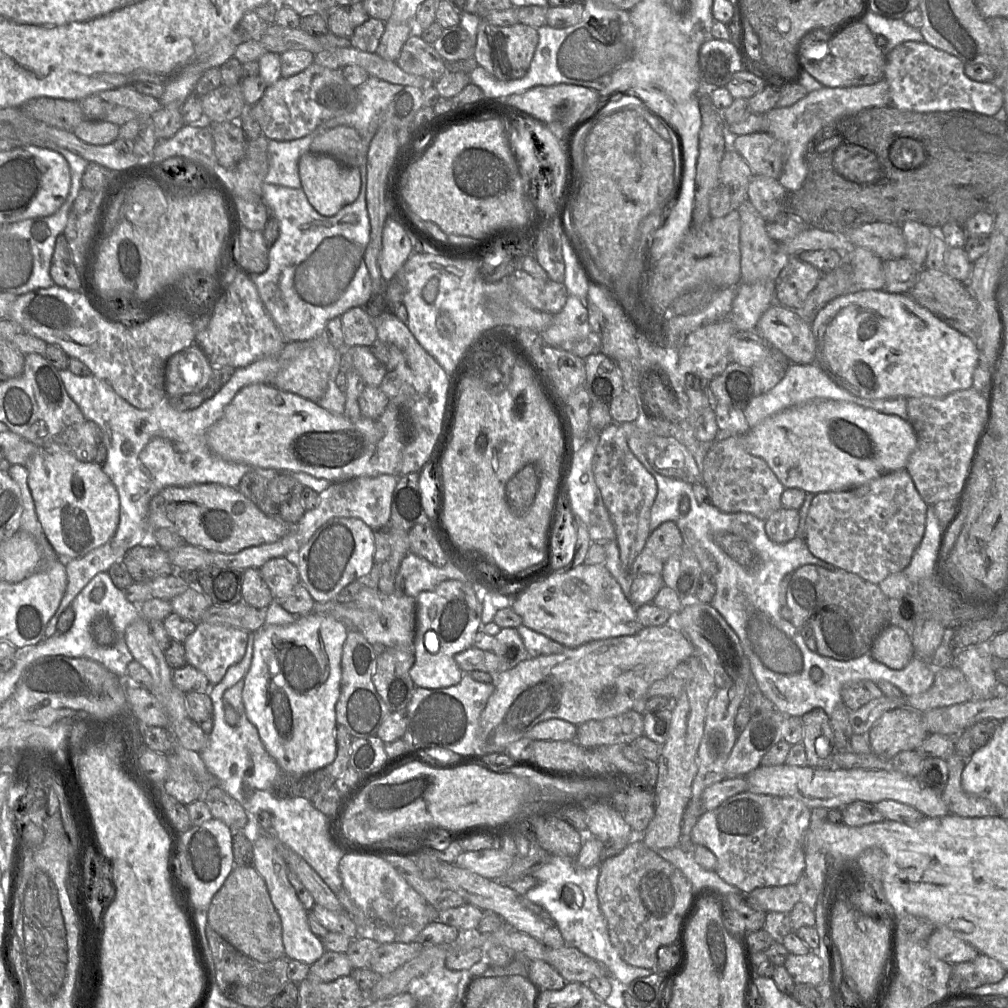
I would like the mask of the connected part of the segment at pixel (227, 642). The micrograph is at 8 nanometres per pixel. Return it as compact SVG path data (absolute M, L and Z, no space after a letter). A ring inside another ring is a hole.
M199 621L194 632L183 643L187 664L201 671L210 685L217 684L223 679L227 670L244 657L249 633L255 632Z

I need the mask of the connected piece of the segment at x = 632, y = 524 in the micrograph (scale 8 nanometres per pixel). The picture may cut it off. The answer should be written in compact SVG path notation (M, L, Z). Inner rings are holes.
M635 421L612 422L601 432L593 458L595 482L615 528L622 567L627 571L630 571L635 558L645 548L650 535L651 507L657 493L654 478L628 447L628 438L635 428Z

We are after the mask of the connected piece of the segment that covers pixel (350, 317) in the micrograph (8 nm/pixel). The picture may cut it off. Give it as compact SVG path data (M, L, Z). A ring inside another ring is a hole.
M354 307L341 317L345 346L371 346L377 340L376 321L363 307Z

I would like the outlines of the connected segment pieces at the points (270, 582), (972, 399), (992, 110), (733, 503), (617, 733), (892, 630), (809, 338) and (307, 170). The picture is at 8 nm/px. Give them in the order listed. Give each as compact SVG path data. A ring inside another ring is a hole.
M285 557L272 558L259 570L276 599L289 597L300 583L297 565Z
M973 387L955 391L944 397L907 398L908 421L917 435L917 447L906 470L927 505L958 499L966 482L969 465L989 416L989 401Z
M906 41L885 56L884 80L889 85L891 105L901 111L971 111L1001 115L1003 92L997 82L977 82L966 76L965 64L926 42Z
M731 436L712 442L702 465L703 485L712 504L720 511L745 512L766 521L782 507L781 495L785 487L763 459L745 451L741 436Z
M628 710L613 717L577 725L575 740L583 748L595 749L603 745L630 744L643 732L643 715Z
M887 625L875 638L871 656L891 669L902 669L915 657L911 637L901 628Z
M773 304L758 321L756 333L780 350L790 363L809 365L816 361L812 327L792 309Z
M307 152L298 162L301 187L312 207L323 216L334 216L343 207L353 203L361 187L358 167L344 166L331 156Z

